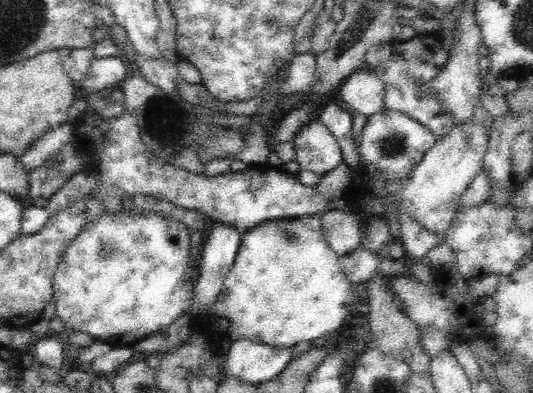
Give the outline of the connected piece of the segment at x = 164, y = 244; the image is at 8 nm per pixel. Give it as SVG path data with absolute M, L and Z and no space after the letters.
M139 211L105 212L79 231L59 259L52 278L55 314L65 323L65 329L91 334L111 347L133 346L150 334L166 330L192 306L194 283L187 274L189 250L189 230L181 221Z

